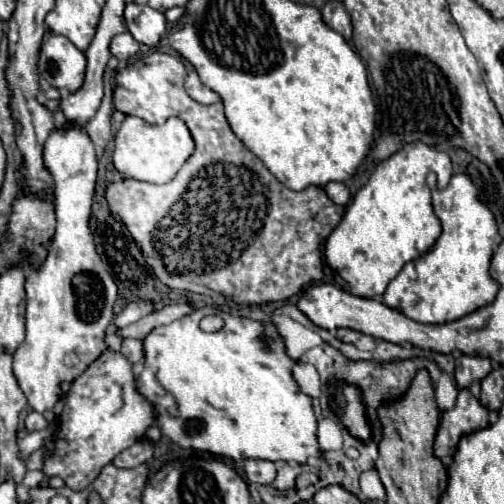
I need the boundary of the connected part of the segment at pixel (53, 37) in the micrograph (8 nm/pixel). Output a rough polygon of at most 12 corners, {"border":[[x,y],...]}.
{"border":[[47,32],[39,70],[49,86],[75,92],[85,54]]}

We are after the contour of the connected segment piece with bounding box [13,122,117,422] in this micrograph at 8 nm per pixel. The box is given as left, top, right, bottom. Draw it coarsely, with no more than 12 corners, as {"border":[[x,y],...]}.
{"border":[[65,122],[43,160],[57,228],[25,280],[13,374],[51,422],[107,350],[117,286],[87,226],[97,156]]}

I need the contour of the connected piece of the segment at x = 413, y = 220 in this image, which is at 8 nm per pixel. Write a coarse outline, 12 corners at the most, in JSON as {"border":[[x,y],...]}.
{"border":[[421,142],[377,164],[325,240],[353,296],[383,296],[441,226]]}

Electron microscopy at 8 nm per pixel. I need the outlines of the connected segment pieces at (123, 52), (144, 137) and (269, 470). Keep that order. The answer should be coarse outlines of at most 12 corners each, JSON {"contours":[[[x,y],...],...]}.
{"contours":[[[129,32],[111,40],[111,54],[127,60],[139,50]],[[127,116],[113,166],[125,178],[169,182],[193,154],[179,118]],[[245,460],[245,476],[255,484],[275,480],[269,460]]]}

